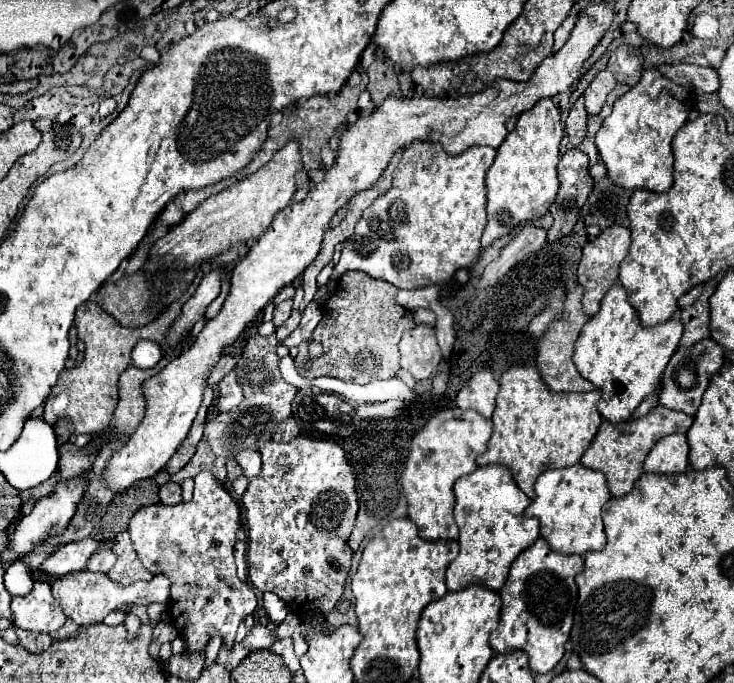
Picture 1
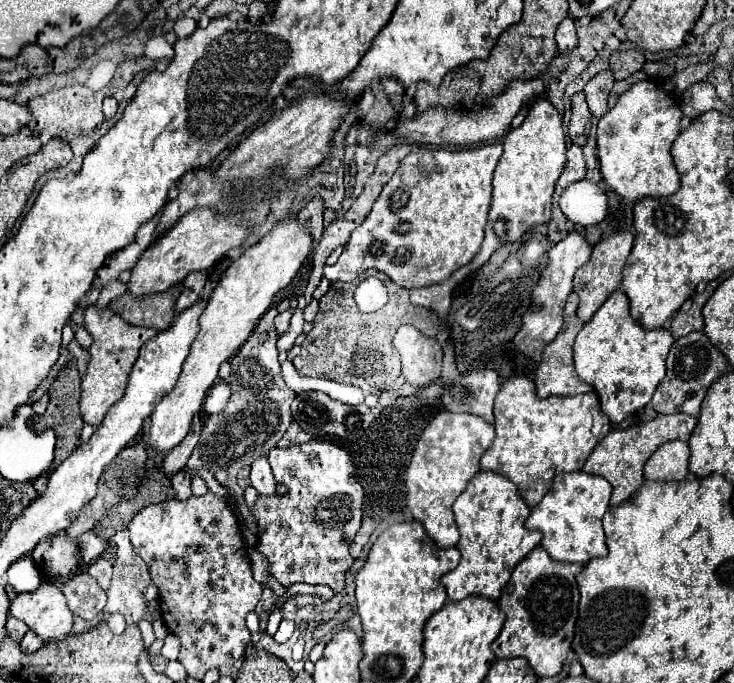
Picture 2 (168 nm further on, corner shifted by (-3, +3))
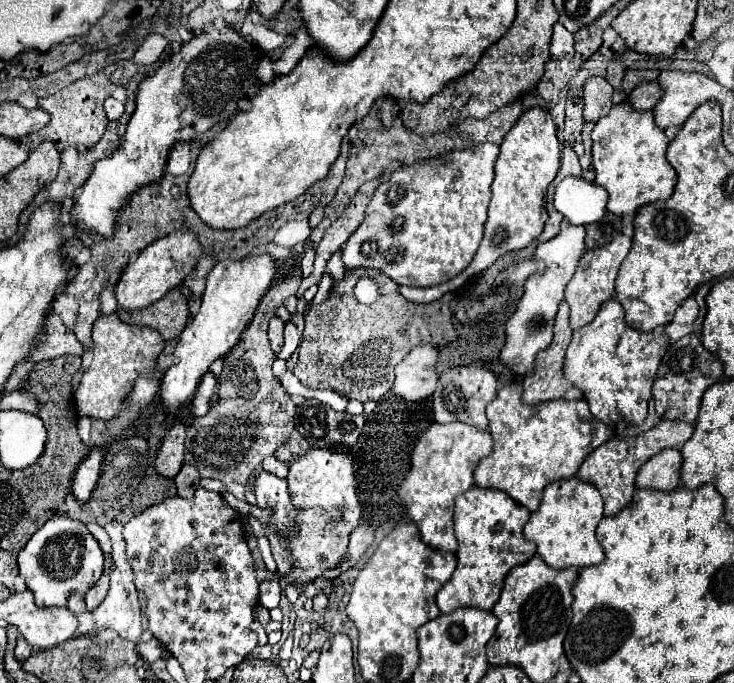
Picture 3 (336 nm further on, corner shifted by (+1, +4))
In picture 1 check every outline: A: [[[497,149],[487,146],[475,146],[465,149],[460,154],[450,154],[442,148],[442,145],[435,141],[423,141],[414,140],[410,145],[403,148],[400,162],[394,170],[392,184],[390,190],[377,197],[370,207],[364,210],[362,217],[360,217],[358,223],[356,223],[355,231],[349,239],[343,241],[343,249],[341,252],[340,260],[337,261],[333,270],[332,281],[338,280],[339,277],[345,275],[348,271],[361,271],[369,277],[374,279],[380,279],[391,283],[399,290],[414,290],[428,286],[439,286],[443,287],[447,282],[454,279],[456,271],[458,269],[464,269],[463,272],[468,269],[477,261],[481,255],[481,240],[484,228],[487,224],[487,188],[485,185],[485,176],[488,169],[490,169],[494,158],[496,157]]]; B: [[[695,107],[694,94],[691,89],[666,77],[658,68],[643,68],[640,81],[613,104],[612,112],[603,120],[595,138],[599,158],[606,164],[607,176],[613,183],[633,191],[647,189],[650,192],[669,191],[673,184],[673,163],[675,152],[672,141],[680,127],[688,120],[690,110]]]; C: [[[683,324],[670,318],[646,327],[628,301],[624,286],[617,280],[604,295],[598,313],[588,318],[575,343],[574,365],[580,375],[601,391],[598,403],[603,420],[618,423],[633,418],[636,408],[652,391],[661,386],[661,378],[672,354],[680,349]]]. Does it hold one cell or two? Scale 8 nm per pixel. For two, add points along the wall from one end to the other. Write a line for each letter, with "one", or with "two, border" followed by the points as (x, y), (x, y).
A: one
B: one
C: one

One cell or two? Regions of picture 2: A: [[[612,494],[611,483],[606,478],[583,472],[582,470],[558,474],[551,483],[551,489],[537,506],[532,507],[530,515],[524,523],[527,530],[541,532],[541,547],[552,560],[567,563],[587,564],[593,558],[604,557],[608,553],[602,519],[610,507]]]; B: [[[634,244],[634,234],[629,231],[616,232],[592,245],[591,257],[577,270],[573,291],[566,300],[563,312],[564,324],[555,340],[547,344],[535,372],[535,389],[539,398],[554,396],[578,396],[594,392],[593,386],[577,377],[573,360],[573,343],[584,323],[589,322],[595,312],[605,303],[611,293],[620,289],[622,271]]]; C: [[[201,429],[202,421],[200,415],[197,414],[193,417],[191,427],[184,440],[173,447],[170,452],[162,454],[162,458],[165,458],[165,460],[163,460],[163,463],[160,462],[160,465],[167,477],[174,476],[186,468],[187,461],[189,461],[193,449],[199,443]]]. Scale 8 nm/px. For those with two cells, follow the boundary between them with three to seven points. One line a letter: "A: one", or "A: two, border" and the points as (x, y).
A: one
B: two, border (572, 293), (578, 298), (576, 316), (583, 323)
C: one

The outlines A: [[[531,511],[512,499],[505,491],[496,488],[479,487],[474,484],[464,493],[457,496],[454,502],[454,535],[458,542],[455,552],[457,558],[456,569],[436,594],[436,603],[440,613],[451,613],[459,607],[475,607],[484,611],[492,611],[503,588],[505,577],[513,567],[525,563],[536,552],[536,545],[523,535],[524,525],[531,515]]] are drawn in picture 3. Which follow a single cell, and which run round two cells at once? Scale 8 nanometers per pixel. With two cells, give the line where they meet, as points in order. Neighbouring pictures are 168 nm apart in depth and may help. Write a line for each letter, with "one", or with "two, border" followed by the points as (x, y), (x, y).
A: one

